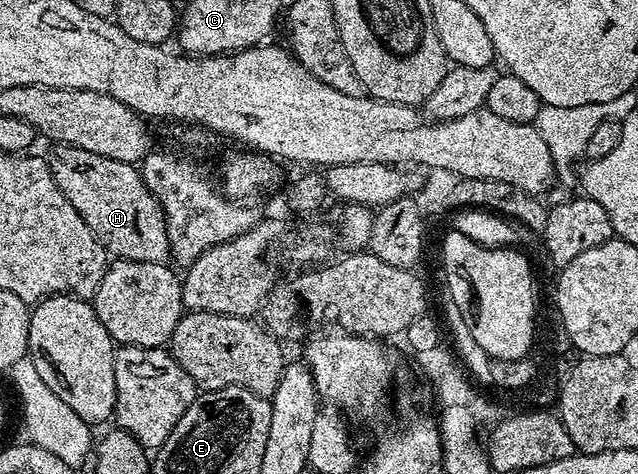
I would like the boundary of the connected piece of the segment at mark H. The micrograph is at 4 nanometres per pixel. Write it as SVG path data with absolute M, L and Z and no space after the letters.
M55 144L53 148L48 153L48 160L56 179L56 187L64 191L64 199L76 207L80 219L88 223L111 258L159 263L171 260L170 240L162 205L154 198L154 192L146 186L141 172L131 162L92 155L92 151L71 145Z

